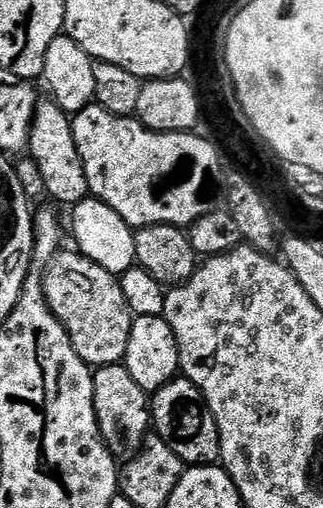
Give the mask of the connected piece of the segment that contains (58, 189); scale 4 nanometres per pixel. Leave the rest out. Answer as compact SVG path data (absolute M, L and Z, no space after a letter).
M52 97L42 98L33 113L33 120L29 125L27 155L39 167L40 176L46 185L45 195L53 198L54 204L62 203L66 209L72 209L84 199L90 198L87 173L83 170L83 157L79 157L79 149L75 145L70 112L62 109Z

